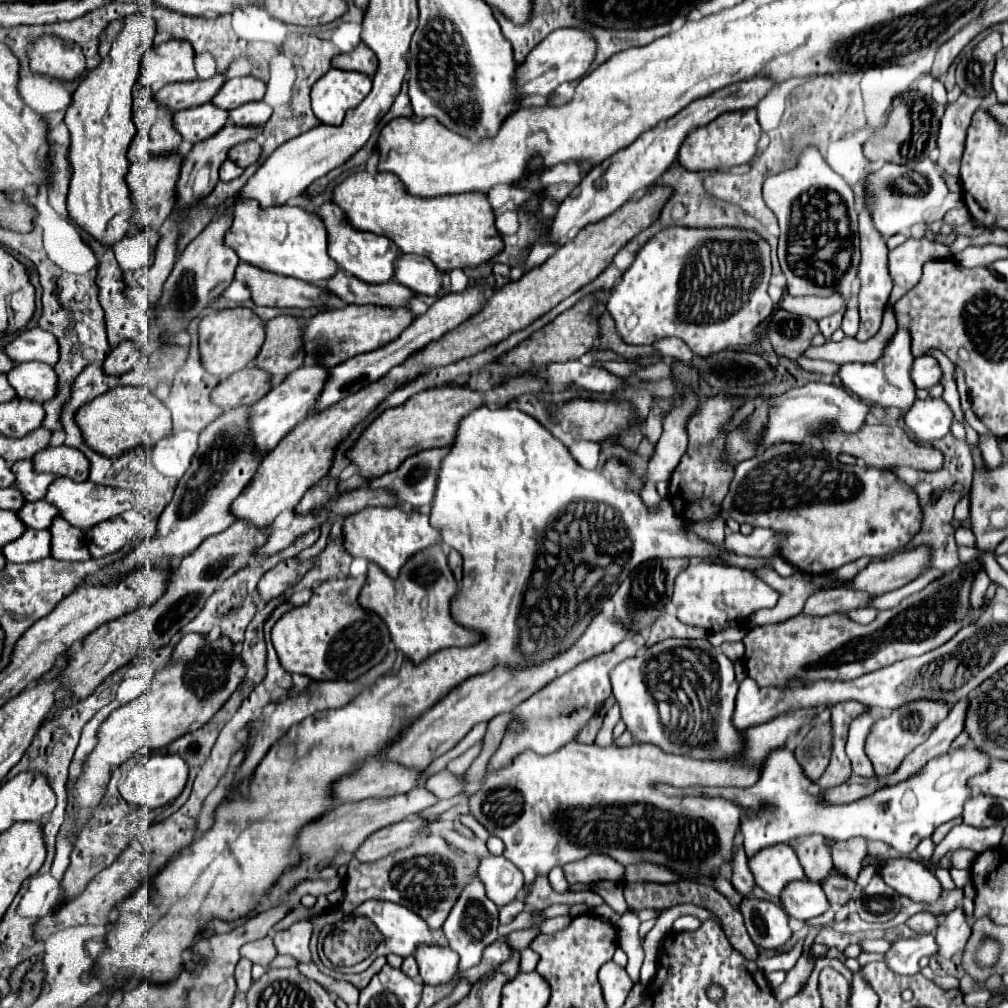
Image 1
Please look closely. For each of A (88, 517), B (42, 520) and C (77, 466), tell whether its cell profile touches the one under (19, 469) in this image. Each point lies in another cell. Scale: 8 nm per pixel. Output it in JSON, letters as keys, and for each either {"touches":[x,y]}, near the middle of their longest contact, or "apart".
{"A":{"touches":[47,488]},"B":{"touches":[34,500]},"C":{"touches":[41,472]}}

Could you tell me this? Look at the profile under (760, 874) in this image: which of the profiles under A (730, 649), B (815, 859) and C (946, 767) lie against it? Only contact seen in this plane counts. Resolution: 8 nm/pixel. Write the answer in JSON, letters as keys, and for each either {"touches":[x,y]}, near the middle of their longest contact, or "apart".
{"A":"apart","B":{"touches":[798,860]},"C":{"touches":[768,846]}}

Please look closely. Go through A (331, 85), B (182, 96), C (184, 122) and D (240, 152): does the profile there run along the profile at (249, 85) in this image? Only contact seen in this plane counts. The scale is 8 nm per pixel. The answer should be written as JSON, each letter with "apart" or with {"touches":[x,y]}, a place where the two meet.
{"A":"apart","B":{"touches":[218,90]},"C":{"touches":[219,107]},"D":"apart"}

